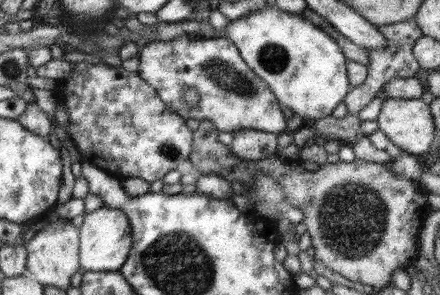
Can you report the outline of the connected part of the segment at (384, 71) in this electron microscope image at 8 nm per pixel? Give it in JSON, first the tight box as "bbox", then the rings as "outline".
{"bbox":[344,20,423,115],"outline":[[[402,20],[398,23],[377,26],[378,31],[386,38],[383,48],[367,50],[368,65],[366,79],[358,86],[352,87],[350,93],[344,98],[344,103],[350,115],[359,113],[377,96],[381,95],[383,87],[394,78],[414,78],[420,71],[420,64],[413,54],[414,44],[423,36],[422,30],[418,27],[416,20]]]}

